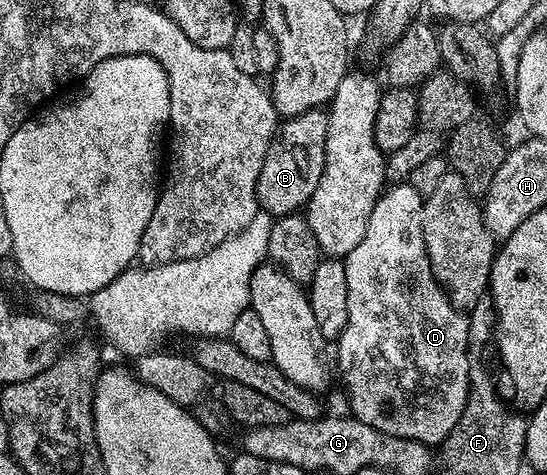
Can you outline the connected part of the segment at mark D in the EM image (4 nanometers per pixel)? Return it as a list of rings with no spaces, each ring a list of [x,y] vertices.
[[[408,181],[398,182],[396,185],[390,186],[388,189],[381,192],[377,199],[375,209],[371,209],[371,221],[367,221],[367,233],[363,233],[363,241],[359,241],[359,245],[355,245],[355,249],[351,249],[349,255],[344,256],[343,262],[347,269],[347,329],[343,329],[340,339],[336,340],[335,347],[337,347],[337,367],[341,370],[341,379],[345,382],[345,391],[349,394],[349,407],[352,418],[363,421],[367,425],[371,425],[371,429],[383,429],[383,433],[391,433],[395,437],[407,437],[414,439],[420,443],[428,443],[430,445],[440,445],[444,443],[445,438],[450,435],[457,427],[459,417],[463,417],[463,409],[467,405],[467,393],[469,392],[469,342],[467,341],[467,329],[469,328],[469,321],[466,312],[462,311],[460,307],[454,305],[449,300],[449,295],[445,292],[441,282],[433,275],[431,269],[431,261],[427,257],[427,245],[423,241],[423,221],[421,220],[421,208],[423,206],[423,197],[419,194]]]

